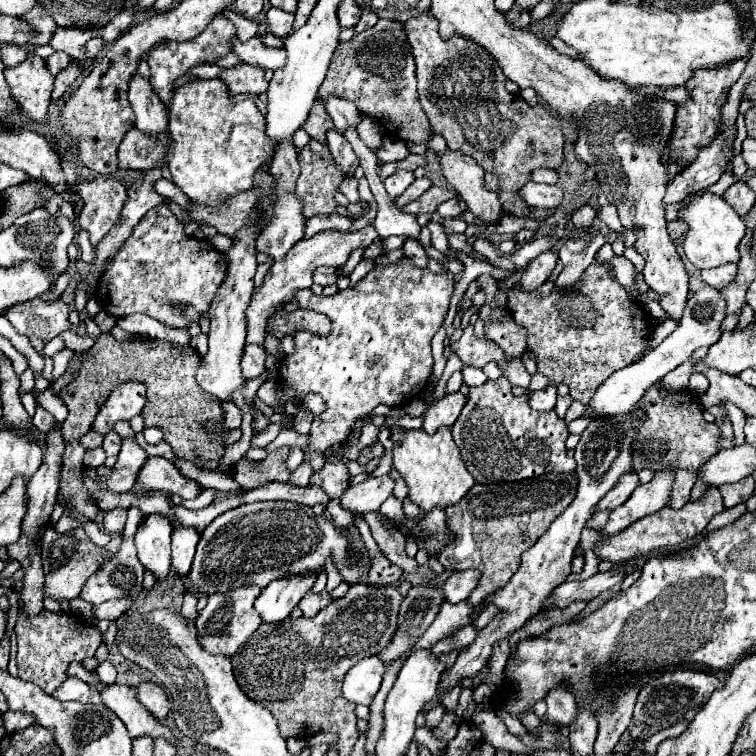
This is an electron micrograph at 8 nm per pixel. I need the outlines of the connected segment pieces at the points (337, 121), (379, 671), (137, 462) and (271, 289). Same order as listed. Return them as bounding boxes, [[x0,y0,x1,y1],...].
[[324,95,360,133],[342,657,384,705],[102,439,150,493],[246,225,378,345]]

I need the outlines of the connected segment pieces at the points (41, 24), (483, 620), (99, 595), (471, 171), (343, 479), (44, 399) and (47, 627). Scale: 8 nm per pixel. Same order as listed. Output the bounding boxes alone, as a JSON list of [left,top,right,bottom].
[[22,9,58,45],[474,603,498,629],[79,507,144,605],[440,149,504,225],[310,461,350,497],[35,387,68,423],[16,609,102,695]]

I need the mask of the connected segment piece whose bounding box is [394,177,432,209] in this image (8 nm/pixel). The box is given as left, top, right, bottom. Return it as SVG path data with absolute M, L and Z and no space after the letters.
M422 177L422 179L416 179L400 197L396 197L394 199L394 205L398 207L398 209L402 209L402 207L406 207L408 203L412 203L414 199L418 199L426 189L430 189L432 187L432 183L430 183L430 179L426 179L426 177Z

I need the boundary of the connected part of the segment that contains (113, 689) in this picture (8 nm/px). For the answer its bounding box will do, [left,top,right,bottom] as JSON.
[100,683,182,747]

